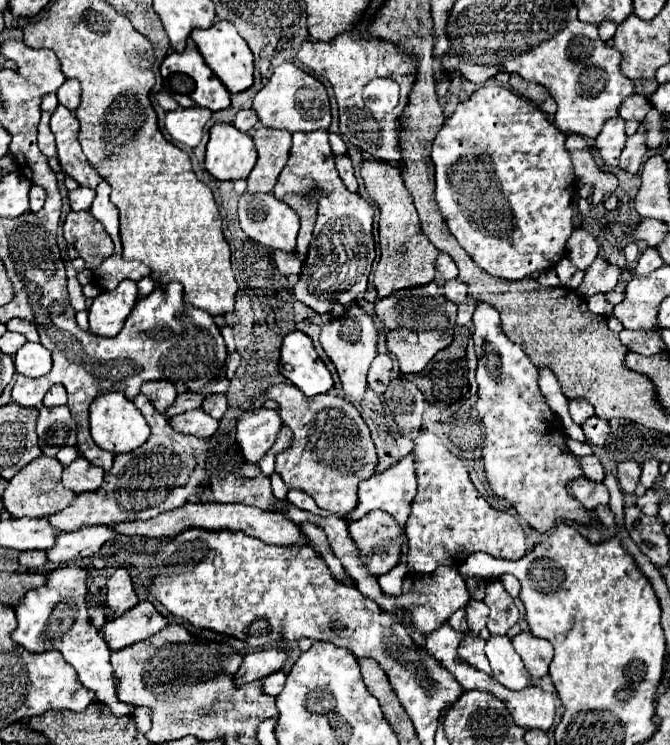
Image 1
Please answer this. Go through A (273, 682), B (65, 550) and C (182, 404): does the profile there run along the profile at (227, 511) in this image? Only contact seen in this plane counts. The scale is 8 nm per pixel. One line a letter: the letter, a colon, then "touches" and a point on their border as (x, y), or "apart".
A: apart
B: touches (116, 530)
C: apart

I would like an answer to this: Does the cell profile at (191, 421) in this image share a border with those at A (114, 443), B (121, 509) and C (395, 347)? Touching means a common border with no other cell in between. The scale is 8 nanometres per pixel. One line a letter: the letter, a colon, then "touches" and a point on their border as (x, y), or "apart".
A: apart
B: touches (187, 433)
C: apart

